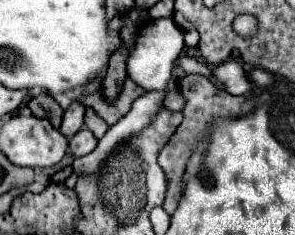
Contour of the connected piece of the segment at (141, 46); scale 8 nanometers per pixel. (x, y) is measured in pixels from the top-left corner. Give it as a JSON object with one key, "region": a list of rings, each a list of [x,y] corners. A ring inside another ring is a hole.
{"region":[[[173,19],[149,21],[145,23],[145,27],[141,27],[141,33],[137,33],[135,49],[127,59],[127,75],[145,91],[165,91],[171,81],[175,59],[179,57],[181,49],[183,49],[183,31],[175,25]]]}

